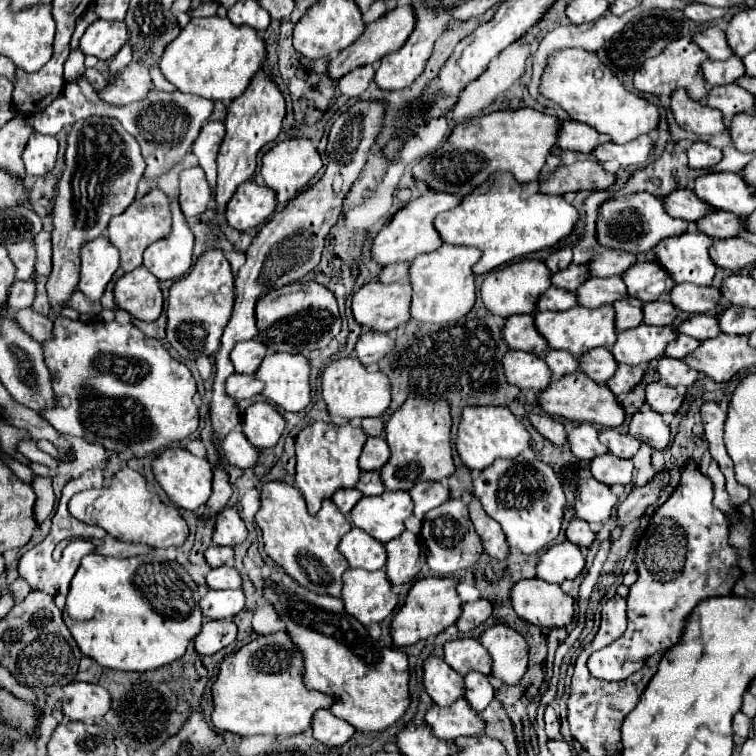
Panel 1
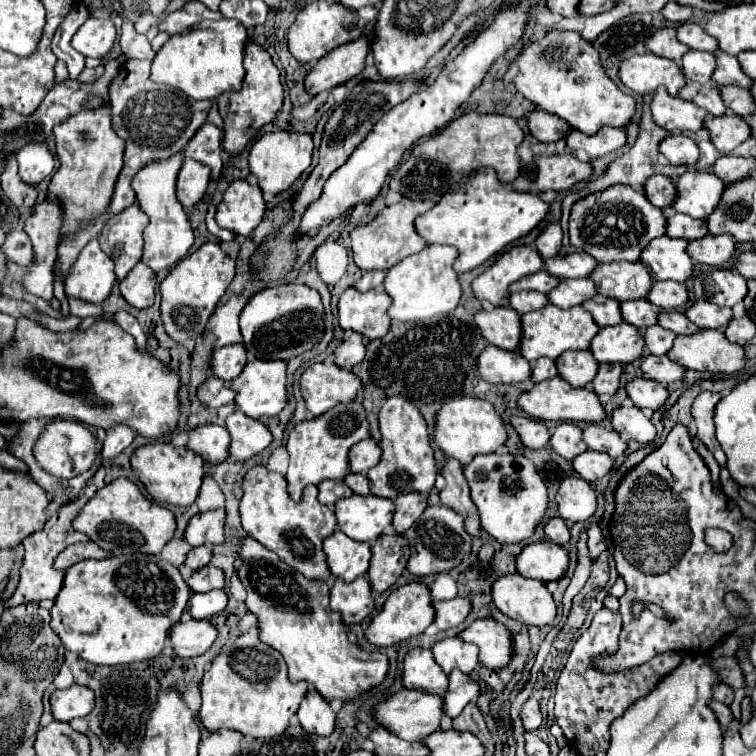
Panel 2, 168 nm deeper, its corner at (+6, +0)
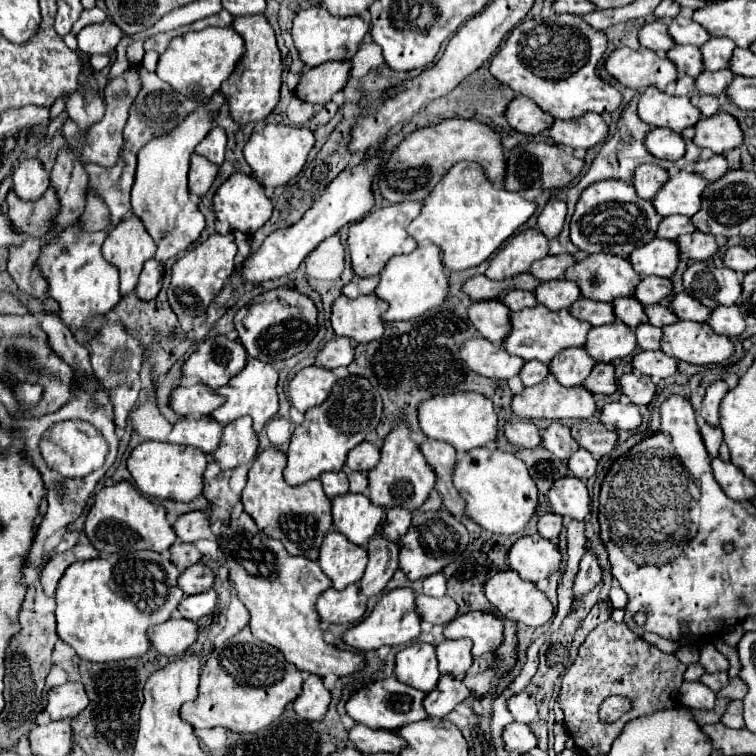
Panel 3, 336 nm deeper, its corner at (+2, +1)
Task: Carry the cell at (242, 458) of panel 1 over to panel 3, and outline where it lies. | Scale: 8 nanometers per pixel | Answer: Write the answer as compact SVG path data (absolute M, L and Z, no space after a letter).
M180 420L174 424L174 430L168 436L168 442L186 444L202 450L204 454L214 454L220 446L224 426L216 420Z

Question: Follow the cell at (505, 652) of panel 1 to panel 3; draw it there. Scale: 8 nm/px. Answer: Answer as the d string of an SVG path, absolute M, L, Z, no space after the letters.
M468 612L454 618L444 628L444 636L448 640L454 638L470 638L474 642L472 654L486 656L494 654L504 640L504 624L498 616L490 612Z

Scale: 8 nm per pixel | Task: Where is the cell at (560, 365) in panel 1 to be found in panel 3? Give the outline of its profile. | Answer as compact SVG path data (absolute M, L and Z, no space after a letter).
M526 362L522 372L520 372L520 378L524 382L524 386L536 386L538 382L542 382L546 376L548 376L548 366L544 362Z

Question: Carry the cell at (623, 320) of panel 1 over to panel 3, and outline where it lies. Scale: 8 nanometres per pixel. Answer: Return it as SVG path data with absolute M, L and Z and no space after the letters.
M580 298L578 302L574 302L570 306L570 312L572 312L572 316L586 320L592 326L604 326L604 324L610 324L610 322L616 320L612 304L594 302L594 300L588 300L588 298Z

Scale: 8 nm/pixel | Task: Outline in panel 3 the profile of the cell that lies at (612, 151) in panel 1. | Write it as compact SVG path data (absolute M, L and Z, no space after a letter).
M592 112L582 120L556 120L550 128L550 138L562 146L588 150L608 138L608 124L600 114Z

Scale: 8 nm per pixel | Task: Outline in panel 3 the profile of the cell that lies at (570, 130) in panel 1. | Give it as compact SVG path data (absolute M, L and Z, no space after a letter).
M516 96L514 102L508 104L508 110L504 116L516 132L530 134L530 136L536 136L554 124L554 118L542 112L538 104L534 104L526 96Z

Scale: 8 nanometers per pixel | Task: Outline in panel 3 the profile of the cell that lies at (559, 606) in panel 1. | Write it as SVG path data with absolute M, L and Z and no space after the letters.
M514 570L496 572L484 586L486 598L498 612L514 622L526 626L544 626L552 620L554 608L536 584L522 580Z

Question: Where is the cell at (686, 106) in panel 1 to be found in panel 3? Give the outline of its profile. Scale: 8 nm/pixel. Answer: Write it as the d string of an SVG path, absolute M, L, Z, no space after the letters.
M650 86L642 94L638 102L638 114L642 120L666 120L664 124L650 124L652 128L670 128L674 132L682 132L682 128L694 126L702 114L690 102L688 96L668 96L658 88Z

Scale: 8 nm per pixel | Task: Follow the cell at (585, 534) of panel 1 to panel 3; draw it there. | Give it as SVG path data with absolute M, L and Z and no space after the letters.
M544 514L538 522L538 532L548 540L558 540L562 530L562 516L558 514Z

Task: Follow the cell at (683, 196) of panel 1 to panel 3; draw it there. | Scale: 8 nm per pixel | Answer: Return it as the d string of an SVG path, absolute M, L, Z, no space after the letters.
M642 164L636 174L634 174L634 188L638 192L638 196L642 196L644 200L654 200L654 196L658 194L658 190L666 184L668 172L664 168L658 168L656 164Z

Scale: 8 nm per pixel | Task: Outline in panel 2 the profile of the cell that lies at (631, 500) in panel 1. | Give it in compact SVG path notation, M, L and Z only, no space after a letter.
M592 525L588 529L588 551L590 551L590 559L596 561L598 555L606 549L606 543L604 543L604 537L602 537L602 531L598 525Z

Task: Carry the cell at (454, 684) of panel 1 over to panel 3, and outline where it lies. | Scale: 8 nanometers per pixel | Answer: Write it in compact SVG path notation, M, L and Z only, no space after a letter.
M414 642L412 646L396 654L396 678L402 684L418 688L422 692L432 692L438 686L438 662L432 644Z

